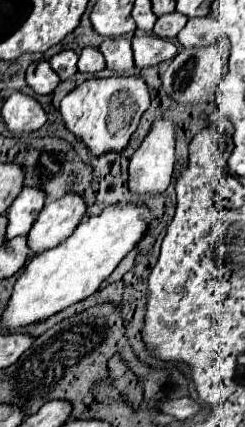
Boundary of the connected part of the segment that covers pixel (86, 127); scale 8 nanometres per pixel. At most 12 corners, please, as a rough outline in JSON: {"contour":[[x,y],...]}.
{"contour":[[140,76],[90,78],[60,102],[94,152],[122,152],[150,92]]}

